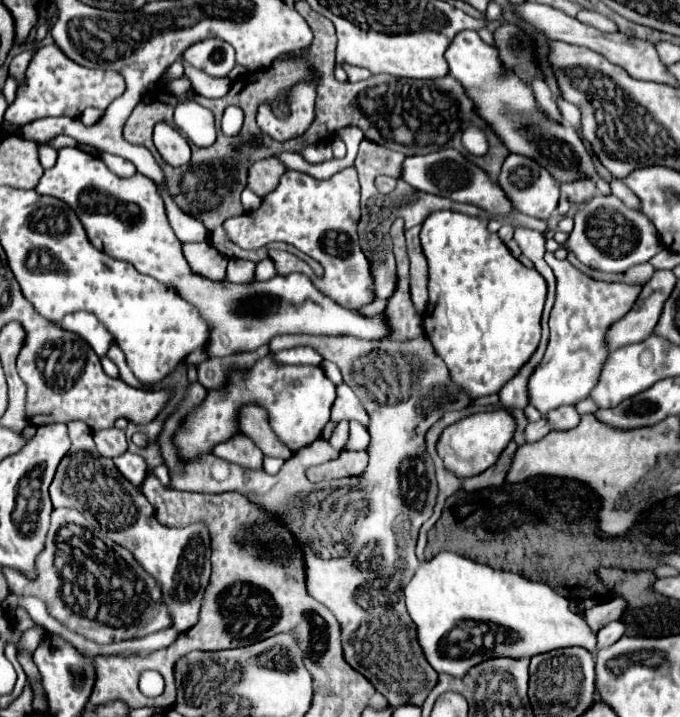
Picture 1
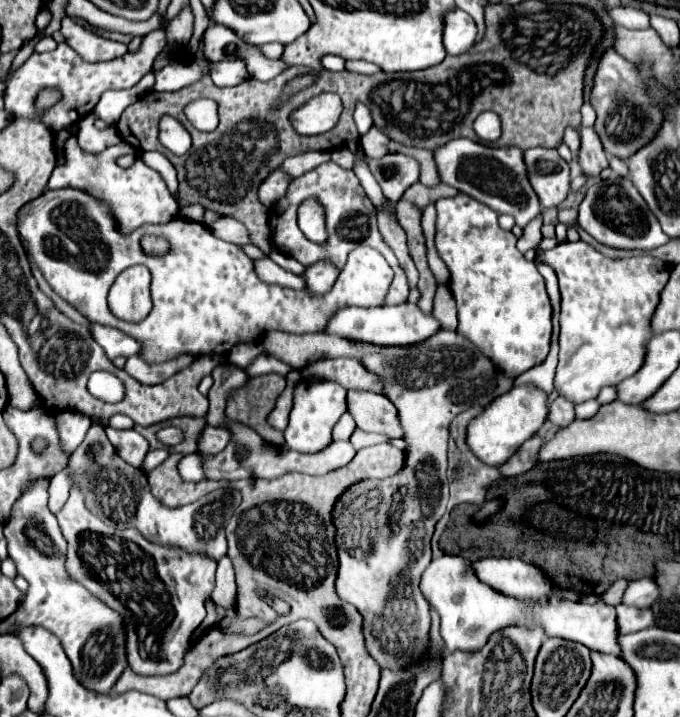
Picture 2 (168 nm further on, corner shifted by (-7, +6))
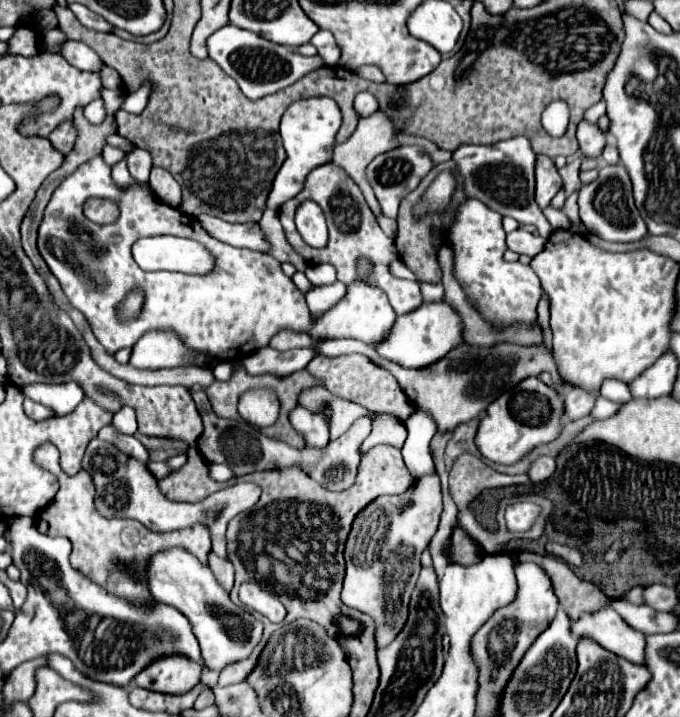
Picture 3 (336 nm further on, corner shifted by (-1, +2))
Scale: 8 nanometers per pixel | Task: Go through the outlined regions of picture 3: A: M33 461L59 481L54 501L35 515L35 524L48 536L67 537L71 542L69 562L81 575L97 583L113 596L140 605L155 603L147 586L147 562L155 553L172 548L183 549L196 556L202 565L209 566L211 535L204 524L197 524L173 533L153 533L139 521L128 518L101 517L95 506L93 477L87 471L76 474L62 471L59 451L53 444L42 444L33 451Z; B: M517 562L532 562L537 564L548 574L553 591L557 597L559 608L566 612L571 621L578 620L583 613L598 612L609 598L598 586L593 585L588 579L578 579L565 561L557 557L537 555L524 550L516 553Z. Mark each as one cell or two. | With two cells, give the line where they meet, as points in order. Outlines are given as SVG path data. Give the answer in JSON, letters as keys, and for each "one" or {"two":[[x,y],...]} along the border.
{"A":"one","B":"one"}

